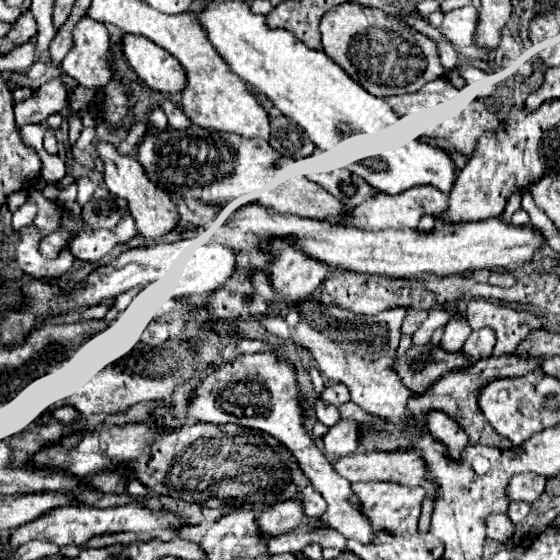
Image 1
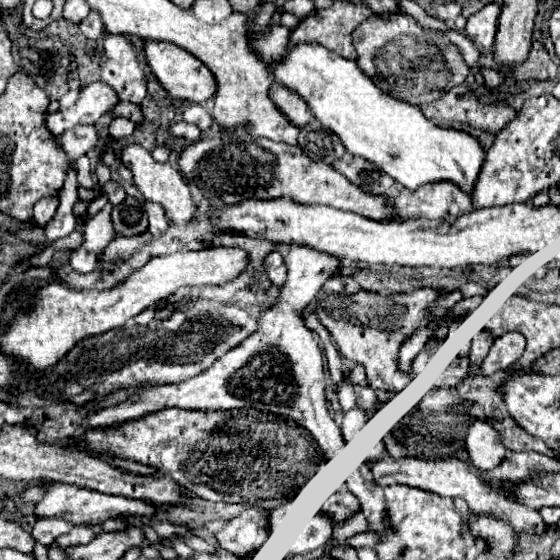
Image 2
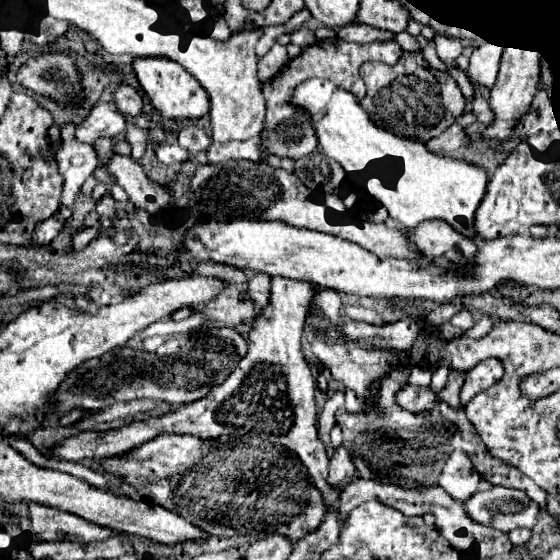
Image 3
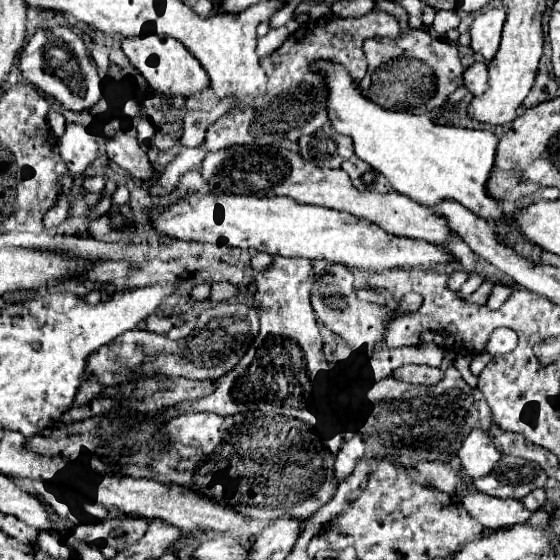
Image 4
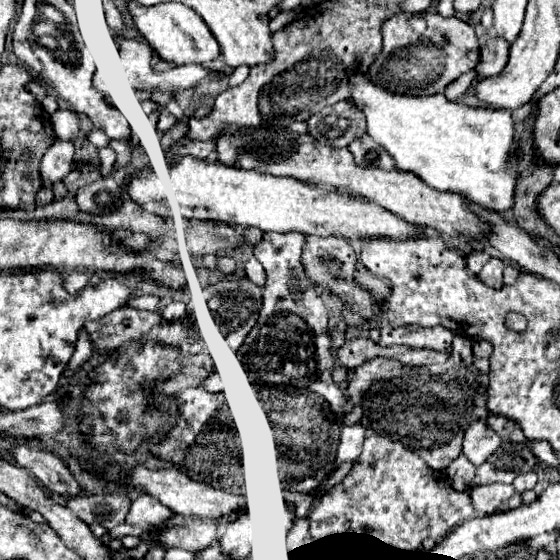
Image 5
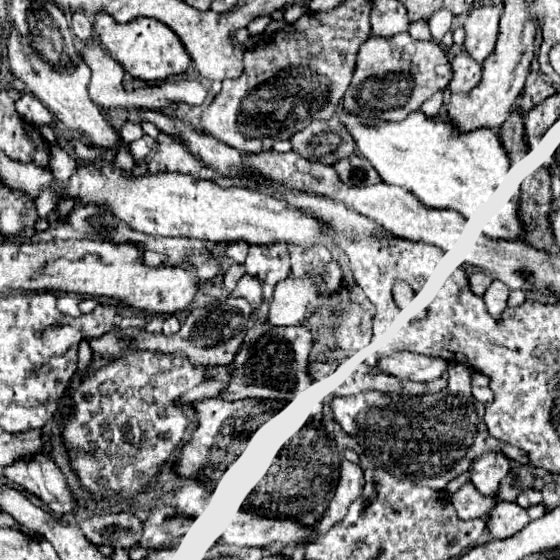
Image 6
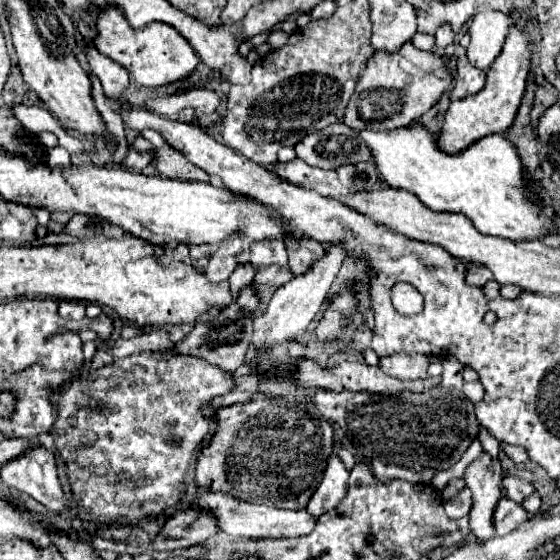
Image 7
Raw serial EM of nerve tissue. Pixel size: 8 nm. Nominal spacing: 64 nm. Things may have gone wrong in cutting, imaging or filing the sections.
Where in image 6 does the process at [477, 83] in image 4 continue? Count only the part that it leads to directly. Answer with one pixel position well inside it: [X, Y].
[467, 73]

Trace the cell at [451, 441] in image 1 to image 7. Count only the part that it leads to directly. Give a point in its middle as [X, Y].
[484, 477]

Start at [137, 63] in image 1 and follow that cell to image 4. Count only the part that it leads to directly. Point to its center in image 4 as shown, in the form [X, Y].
[169, 68]

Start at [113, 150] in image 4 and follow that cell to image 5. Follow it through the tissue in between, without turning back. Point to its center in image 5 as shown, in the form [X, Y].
[67, 64]

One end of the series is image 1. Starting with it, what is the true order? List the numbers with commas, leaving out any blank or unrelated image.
1, 2, 3, 4, 5, 6, 7

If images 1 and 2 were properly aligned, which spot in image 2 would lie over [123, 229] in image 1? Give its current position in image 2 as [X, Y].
[156, 236]

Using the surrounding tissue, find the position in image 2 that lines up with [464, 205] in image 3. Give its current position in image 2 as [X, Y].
[467, 171]

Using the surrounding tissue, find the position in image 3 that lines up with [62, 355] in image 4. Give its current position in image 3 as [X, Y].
[49, 369]

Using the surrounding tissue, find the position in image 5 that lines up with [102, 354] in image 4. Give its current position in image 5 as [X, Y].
[93, 330]

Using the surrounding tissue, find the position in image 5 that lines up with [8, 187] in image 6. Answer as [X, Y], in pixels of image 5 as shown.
[7, 165]

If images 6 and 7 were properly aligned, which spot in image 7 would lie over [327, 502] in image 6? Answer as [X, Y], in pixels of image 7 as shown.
[315, 492]

